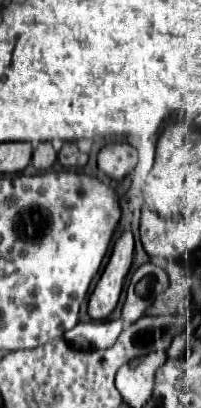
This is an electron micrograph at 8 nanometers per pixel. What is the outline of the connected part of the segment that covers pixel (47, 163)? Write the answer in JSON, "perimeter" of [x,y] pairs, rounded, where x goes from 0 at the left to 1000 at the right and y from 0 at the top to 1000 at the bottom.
{"perimeter":[[[194,350],[194,360],[164,370],[164,395],[154,404],[184,414],[184,419],[234,419],[264,409],[284,390],[284,370],[264,365],[254,350]]]}

